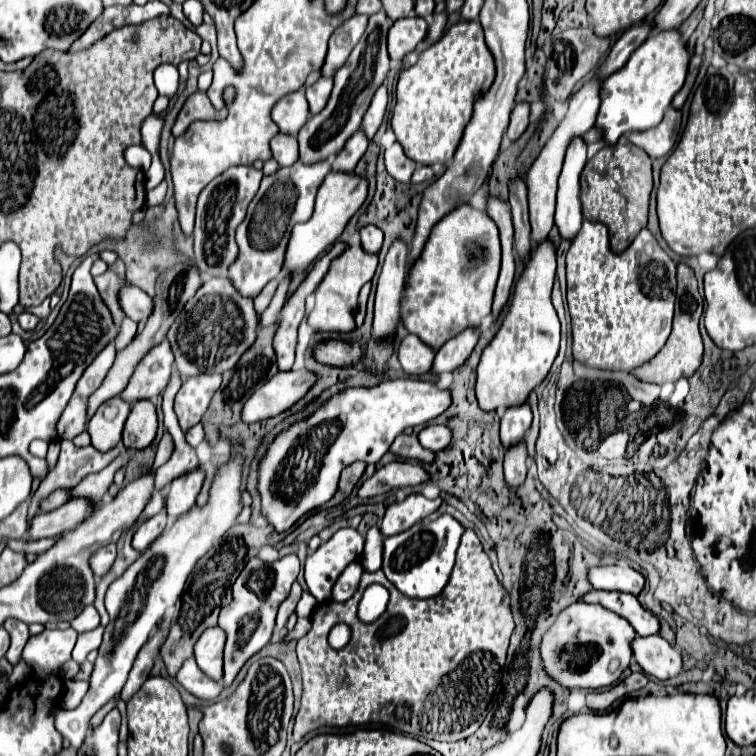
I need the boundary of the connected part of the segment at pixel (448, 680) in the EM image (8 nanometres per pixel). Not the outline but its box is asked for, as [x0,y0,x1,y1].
[293,530,513,742]

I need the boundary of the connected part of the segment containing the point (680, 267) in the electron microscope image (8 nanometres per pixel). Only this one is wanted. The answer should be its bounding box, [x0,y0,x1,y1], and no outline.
[633,264,703,384]

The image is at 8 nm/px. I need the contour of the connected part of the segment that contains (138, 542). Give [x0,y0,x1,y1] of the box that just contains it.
[133,510,167,550]

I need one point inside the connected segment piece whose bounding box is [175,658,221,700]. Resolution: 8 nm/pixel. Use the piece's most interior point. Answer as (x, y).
(190, 677)

